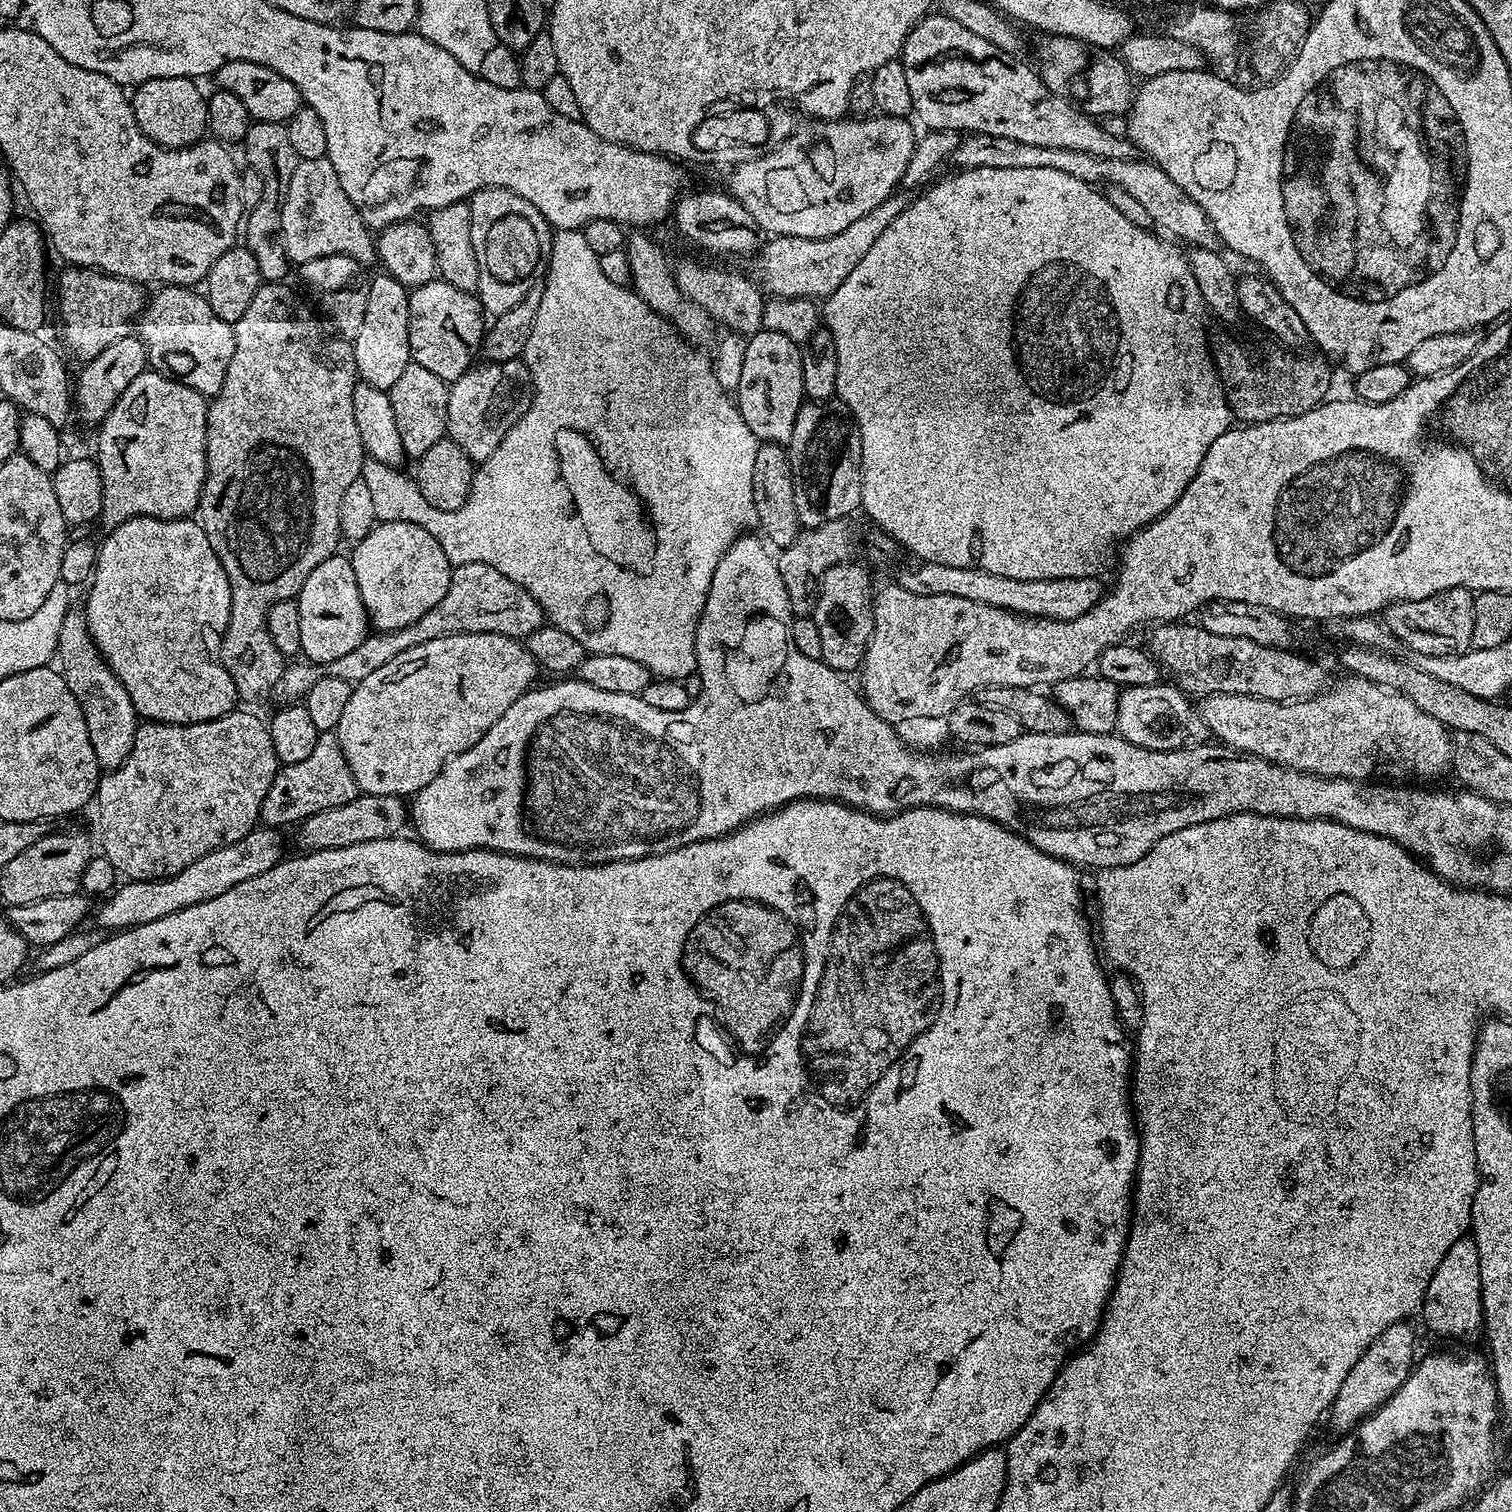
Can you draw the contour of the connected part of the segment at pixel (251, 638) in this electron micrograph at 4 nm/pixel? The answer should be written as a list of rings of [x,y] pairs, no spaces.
[[[264,282],[261,283],[258,294],[254,294],[254,299],[250,302],[246,314],[242,314],[242,318],[238,318],[238,322],[234,326],[234,358],[230,358],[230,366],[226,370],[226,382],[222,384],[222,390],[217,396],[211,397],[208,405],[208,417],[206,418],[206,466],[208,473],[204,479],[204,489],[200,495],[200,507],[198,509],[198,523],[206,530],[206,538],[210,538],[210,546],[214,546],[214,554],[218,554],[218,558],[222,562],[222,570],[226,570],[226,578],[230,582],[230,594],[232,601],[230,602],[230,622],[224,628],[222,639],[224,641],[220,644],[220,652],[218,648],[218,656],[222,661],[225,668],[227,668],[230,678],[234,678],[234,686],[236,687],[237,697],[241,701],[256,700],[259,696],[264,696],[268,691],[275,689],[279,685],[282,674],[286,667],[286,658],[278,650],[278,646],[274,646],[274,638],[270,638],[270,630],[267,626],[268,611],[270,606],[274,606],[274,602],[282,602],[283,600],[295,600],[300,595],[302,586],[306,582],[306,578],[310,578],[310,574],[322,562],[326,562],[326,558],[337,555],[340,542],[342,543],[342,535],[339,526],[339,511],[341,509],[342,497],[345,491],[353,485],[355,480],[361,479],[366,453],[362,446],[362,438],[358,434],[358,426],[354,423],[354,386],[358,383],[356,374],[356,363],[354,362],[354,350],[352,349],[352,341],[344,339],[343,336],[337,334],[335,331],[329,330],[326,327],[325,321],[311,307],[307,308],[306,305],[300,301],[300,296],[292,288],[287,288],[287,283],[284,282]]]

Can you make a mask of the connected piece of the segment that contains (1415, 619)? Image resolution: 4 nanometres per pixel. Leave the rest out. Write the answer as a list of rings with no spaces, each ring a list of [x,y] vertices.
[[[1447,588],[1430,598],[1398,600],[1382,612],[1382,623],[1404,648],[1418,654],[1458,654],[1472,648],[1474,596],[1467,588]]]

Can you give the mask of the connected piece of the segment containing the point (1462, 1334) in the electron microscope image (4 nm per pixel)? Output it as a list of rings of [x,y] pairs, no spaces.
[[[1465,1234],[1446,1250],[1438,1270],[1434,1270],[1434,1278],[1430,1278],[1430,1286],[1426,1286],[1422,1317],[1424,1324],[1436,1336],[1445,1336],[1448,1340],[1472,1340],[1481,1335],[1484,1327],[1484,1307],[1482,1306],[1482,1274],[1478,1266],[1478,1246],[1471,1235]]]

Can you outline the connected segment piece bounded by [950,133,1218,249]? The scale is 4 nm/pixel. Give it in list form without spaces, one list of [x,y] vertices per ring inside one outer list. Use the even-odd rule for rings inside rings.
[[[976,133],[965,135],[950,158],[955,162],[955,167],[965,171],[978,168],[1054,169],[1061,170],[1064,174],[1071,174],[1079,181],[1085,181],[1093,186],[1098,183],[1121,186],[1122,190],[1145,207],[1149,221],[1155,227],[1160,226],[1159,231],[1167,234],[1173,241],[1189,240],[1187,242],[1189,245],[1213,249],[1218,244],[1214,226],[1210,218],[1206,218],[1202,206],[1198,206],[1198,202],[1194,202],[1194,198],[1190,198],[1190,194],[1182,190],[1182,186],[1176,185],[1170,179],[1170,174],[1166,174],[1158,165],[1144,158],[1104,159],[1101,156],[1086,154],[1084,151],[1031,146],[1026,142],[1018,142],[1017,139]]]

